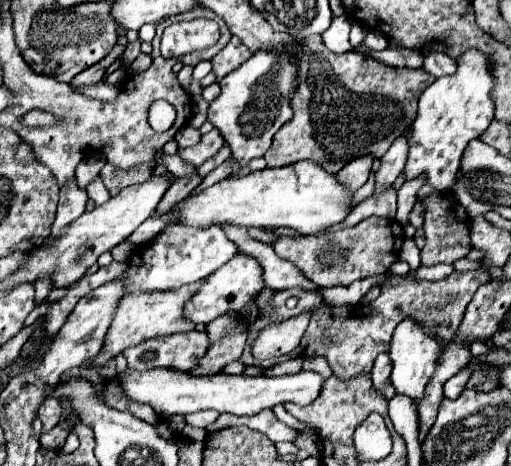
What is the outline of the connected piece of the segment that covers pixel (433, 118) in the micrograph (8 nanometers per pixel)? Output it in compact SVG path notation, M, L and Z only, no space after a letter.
M467 50L459 58L457 74L437 78L421 94L417 118L409 134L409 156L403 168L405 180L427 176L427 184L431 184L435 190L451 190L465 146L473 138L479 138L493 120L495 108L491 100L491 88L493 76L485 62L485 56L479 50Z

